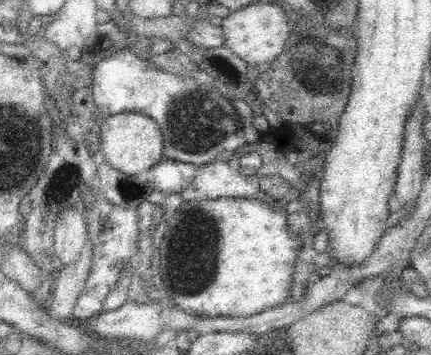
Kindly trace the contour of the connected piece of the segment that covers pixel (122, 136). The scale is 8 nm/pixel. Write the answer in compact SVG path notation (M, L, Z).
M123 111L109 115L100 131L100 160L127 174L147 173L163 158L164 141L159 124L150 115Z

